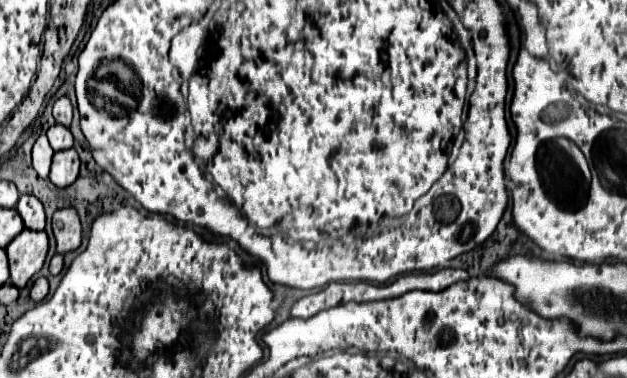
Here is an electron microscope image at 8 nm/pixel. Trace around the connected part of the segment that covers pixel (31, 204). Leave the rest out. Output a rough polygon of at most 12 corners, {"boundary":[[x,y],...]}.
{"boundary":[[20,196],[18,214],[28,230],[44,230],[46,214],[34,196]]}

